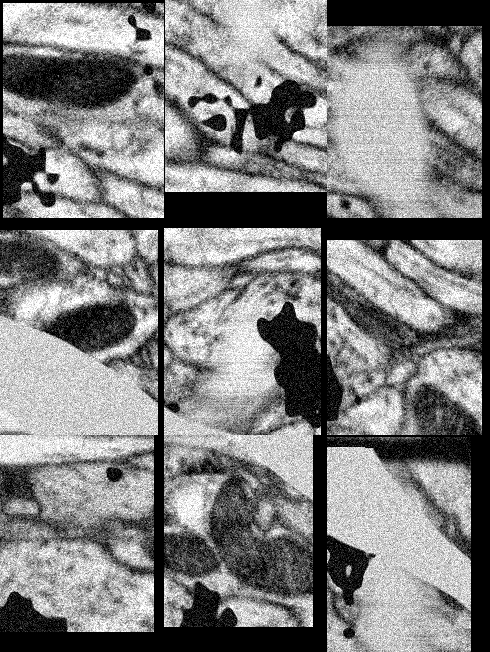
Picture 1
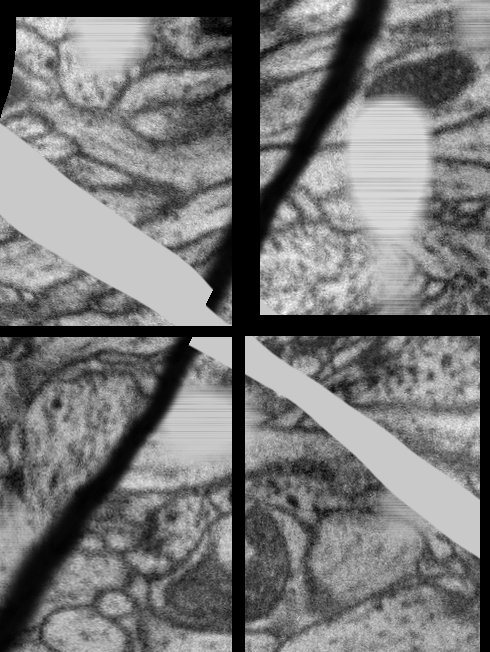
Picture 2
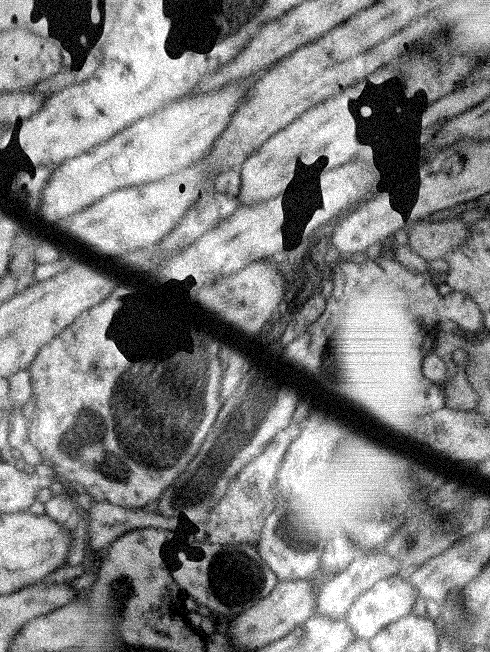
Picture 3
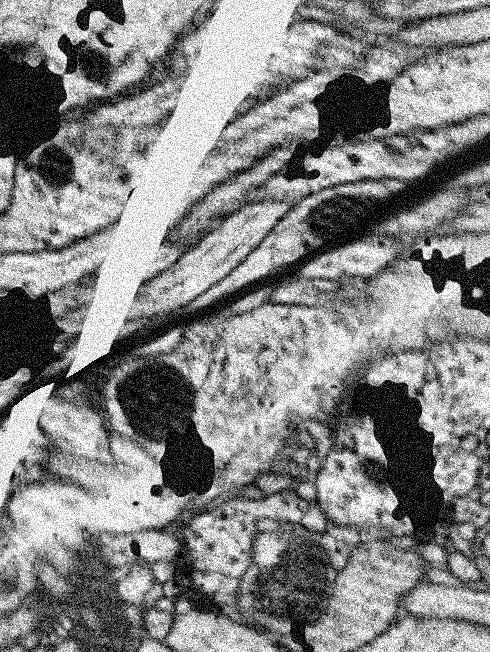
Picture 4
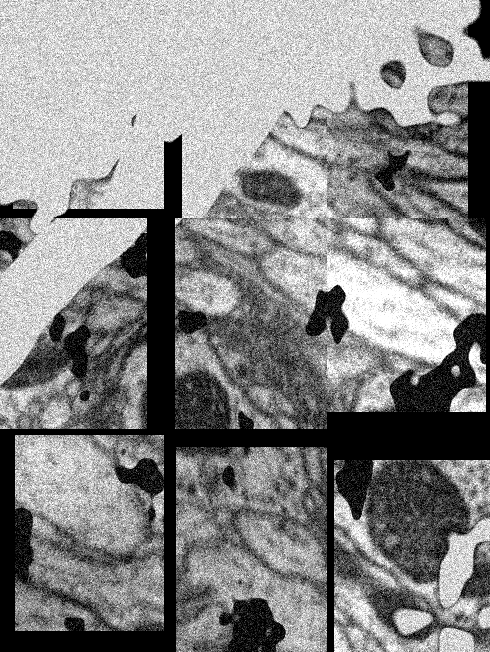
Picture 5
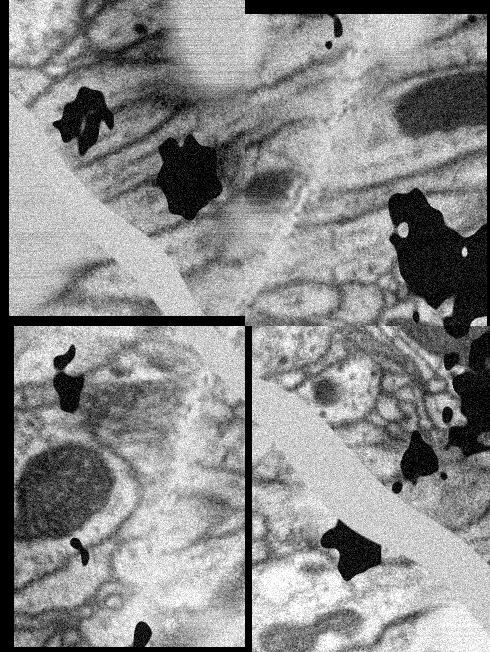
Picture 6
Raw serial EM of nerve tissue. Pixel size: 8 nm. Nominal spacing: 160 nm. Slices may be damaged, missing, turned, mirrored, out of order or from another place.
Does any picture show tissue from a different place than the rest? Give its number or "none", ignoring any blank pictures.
none

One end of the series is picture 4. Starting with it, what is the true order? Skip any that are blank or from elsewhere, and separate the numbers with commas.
4, 2, 1, 6, 5, 3

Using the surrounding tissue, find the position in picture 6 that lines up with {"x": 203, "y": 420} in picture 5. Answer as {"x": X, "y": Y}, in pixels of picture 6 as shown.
{"x": 337, "y": 403}

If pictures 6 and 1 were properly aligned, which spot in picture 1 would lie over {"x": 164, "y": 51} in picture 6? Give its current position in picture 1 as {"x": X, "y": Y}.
{"x": 355, "y": 57}

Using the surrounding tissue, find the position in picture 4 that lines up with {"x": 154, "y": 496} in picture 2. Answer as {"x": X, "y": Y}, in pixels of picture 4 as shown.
{"x": 187, "y": 529}

